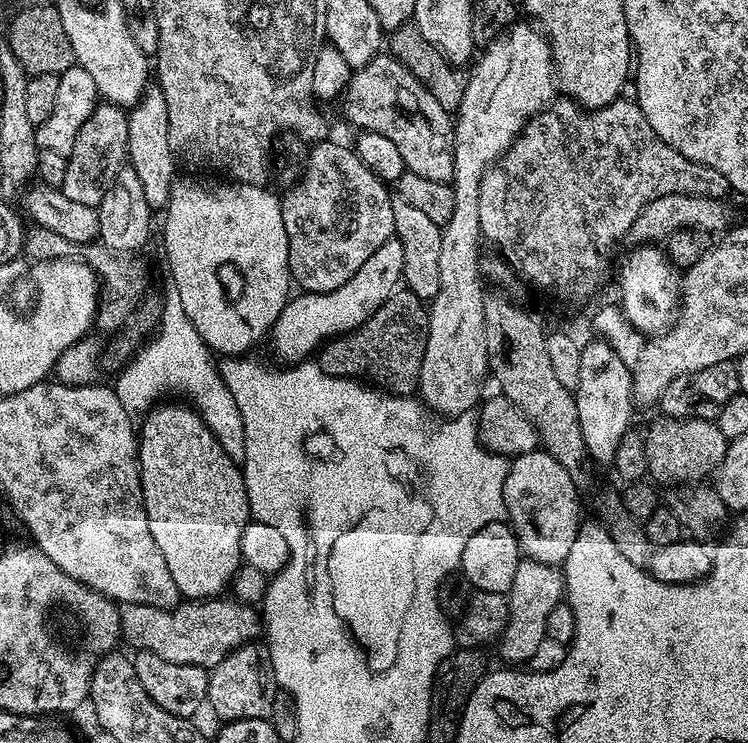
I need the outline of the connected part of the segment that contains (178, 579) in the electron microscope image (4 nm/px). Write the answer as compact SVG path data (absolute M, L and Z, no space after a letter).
M170 402L157 403L143 417L144 425L138 428L140 485L150 534L158 550L162 550L170 578L174 578L174 586L178 586L181 597L192 602L216 598L224 587L229 587L242 565L242 530L250 523L248 487L244 485L241 465L227 456L196 409L184 402L166 403Z

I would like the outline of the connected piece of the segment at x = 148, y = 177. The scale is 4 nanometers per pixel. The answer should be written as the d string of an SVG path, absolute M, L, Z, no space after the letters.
M159 86L145 88L140 101L133 104L128 115L129 138L127 159L131 171L135 172L138 182L142 182L142 194L153 210L164 210L172 193L172 185L178 179L178 161L170 150L170 118L166 110L166 98Z

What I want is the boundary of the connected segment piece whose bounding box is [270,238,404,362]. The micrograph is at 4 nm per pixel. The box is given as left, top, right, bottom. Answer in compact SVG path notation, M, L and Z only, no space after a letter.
M393 238L382 242L366 262L362 262L362 270L346 282L346 286L338 286L333 292L304 292L300 296L293 295L285 304L282 314L272 327L270 340L280 356L288 356L292 352L292 360L304 362L308 356L317 351L325 342L353 332L362 326L372 315L384 305L397 291L404 275L402 262L402 242Z

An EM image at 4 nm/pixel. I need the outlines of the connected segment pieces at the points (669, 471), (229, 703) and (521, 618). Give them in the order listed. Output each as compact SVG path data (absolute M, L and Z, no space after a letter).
M665 416L659 419L647 428L644 438L647 468L651 479L661 480L664 484L684 486L689 482L703 481L703 476L713 475L720 467L730 443L715 421L694 418L678 420Z
M260 642L244 644L226 658L222 658L222 662L218 662L218 666L209 671L207 707L209 709L212 707L213 714L220 719L220 722L268 720L274 697L271 680L272 663L268 657L267 647Z
M521 559L518 570L514 574L512 588L507 592L508 624L504 635L498 641L500 656L509 660L509 665L523 665L538 650L538 645L546 638L546 618L550 610L565 599L564 574L559 567L543 564L537 560Z

